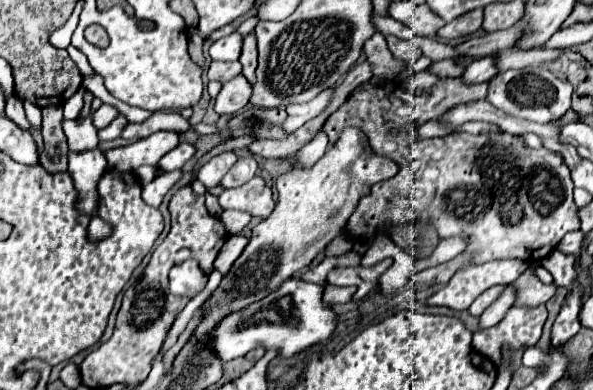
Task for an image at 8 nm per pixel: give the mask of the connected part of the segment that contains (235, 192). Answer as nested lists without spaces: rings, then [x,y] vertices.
[[[254,177],[250,183],[236,187],[236,189],[226,189],[218,195],[218,203],[222,209],[242,209],[248,211],[254,217],[268,217],[274,209],[274,199],[270,187],[264,183],[262,177]]]

